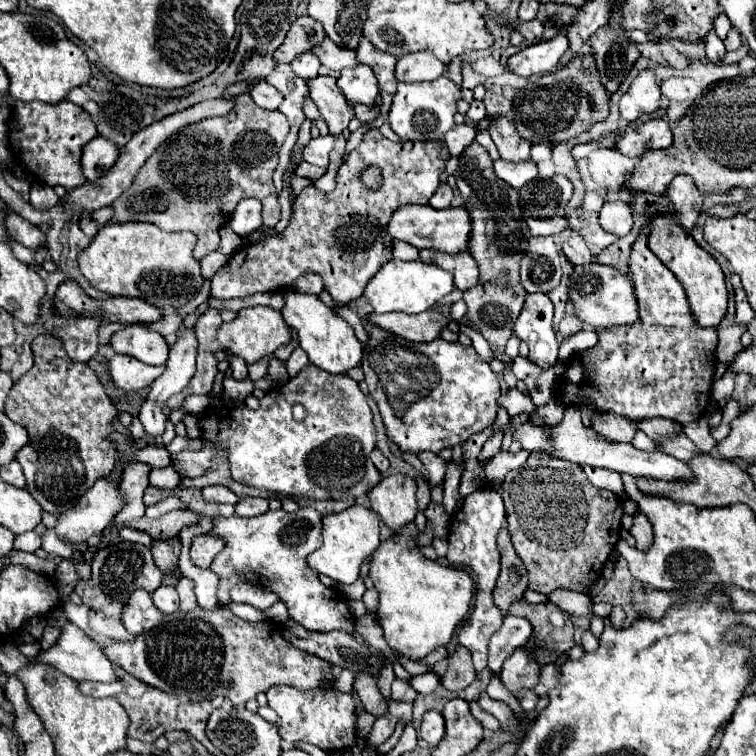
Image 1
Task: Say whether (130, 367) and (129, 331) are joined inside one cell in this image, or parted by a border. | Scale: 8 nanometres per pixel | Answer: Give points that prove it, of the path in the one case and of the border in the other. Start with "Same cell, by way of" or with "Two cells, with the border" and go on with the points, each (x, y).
Two cells, with the border (115, 353), (133, 356), (134, 358), (140, 360), (140, 362), (145, 362), (146, 364), (152, 366), (164, 365)

